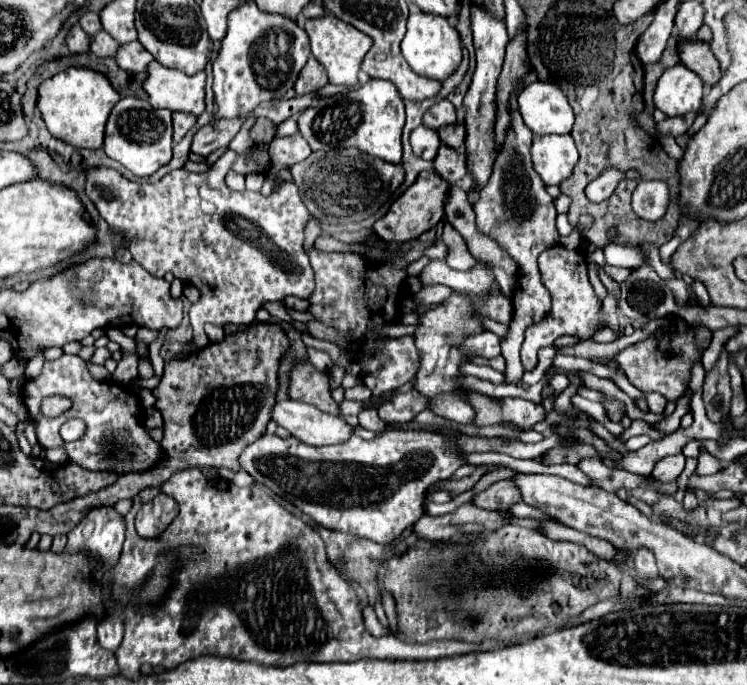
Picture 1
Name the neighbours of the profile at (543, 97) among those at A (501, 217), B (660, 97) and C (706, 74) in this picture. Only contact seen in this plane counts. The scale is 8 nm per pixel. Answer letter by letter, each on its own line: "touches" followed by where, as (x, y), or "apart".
A: touches (521, 117)
B: apart
C: apart

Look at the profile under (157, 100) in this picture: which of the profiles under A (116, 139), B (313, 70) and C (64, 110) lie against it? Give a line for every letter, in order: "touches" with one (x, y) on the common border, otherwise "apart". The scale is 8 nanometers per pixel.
A: touches (158, 107)
B: apart
C: apart

